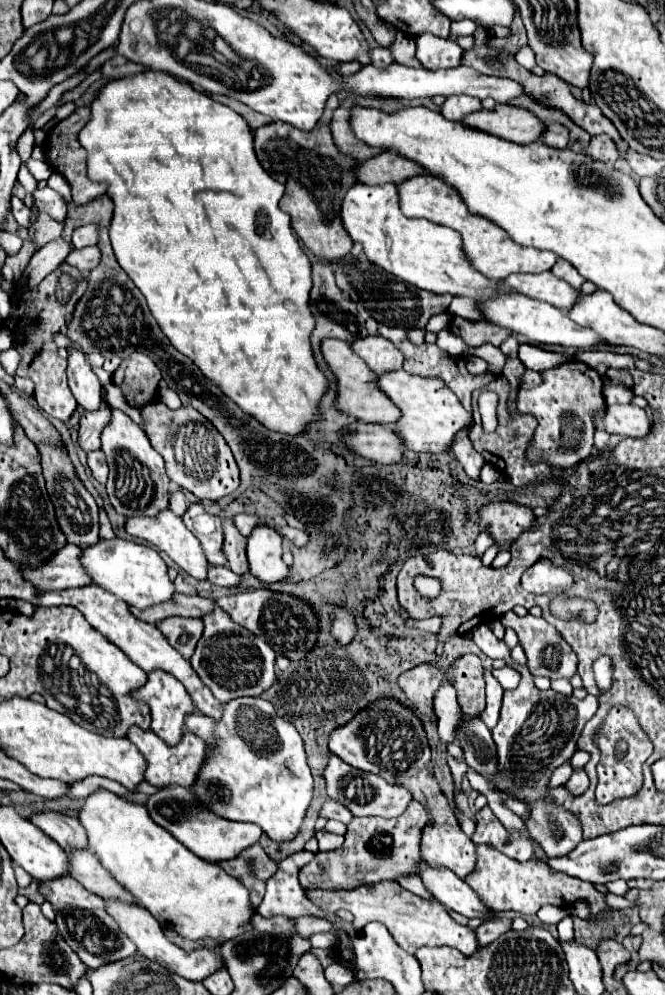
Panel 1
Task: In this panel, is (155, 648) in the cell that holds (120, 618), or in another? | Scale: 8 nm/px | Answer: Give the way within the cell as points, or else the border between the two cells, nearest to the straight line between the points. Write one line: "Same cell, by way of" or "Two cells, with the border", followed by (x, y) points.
Same cell, by way of (138, 632)

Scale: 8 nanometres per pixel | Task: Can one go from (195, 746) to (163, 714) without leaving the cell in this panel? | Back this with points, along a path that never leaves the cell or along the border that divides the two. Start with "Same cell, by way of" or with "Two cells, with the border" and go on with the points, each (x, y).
Two cells, with the border (150, 730), (169, 747), (175, 747), (175, 745), (182, 742), (182, 738), (186, 735), (186, 730)

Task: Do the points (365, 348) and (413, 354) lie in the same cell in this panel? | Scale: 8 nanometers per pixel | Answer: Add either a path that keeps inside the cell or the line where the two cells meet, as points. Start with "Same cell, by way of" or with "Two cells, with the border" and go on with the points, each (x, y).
Two cells, with the border (379, 334), (389, 339), (389, 341), (392, 341), (395, 344), (395, 347), (398, 347), (403, 352), (403, 355), (405, 356), (403, 370)

